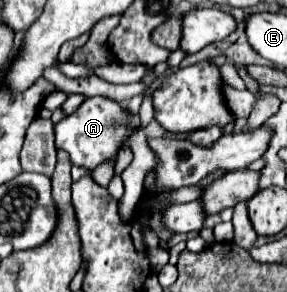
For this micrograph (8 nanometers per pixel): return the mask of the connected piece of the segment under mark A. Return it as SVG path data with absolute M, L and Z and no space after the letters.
M94 96L94 98L86 98L76 112L72 112L54 126L56 146L70 154L74 166L84 166L88 170L94 170L106 158L116 156L118 144L120 140L128 138L130 128L132 128L130 116L126 116L124 108L118 102L102 96Z

